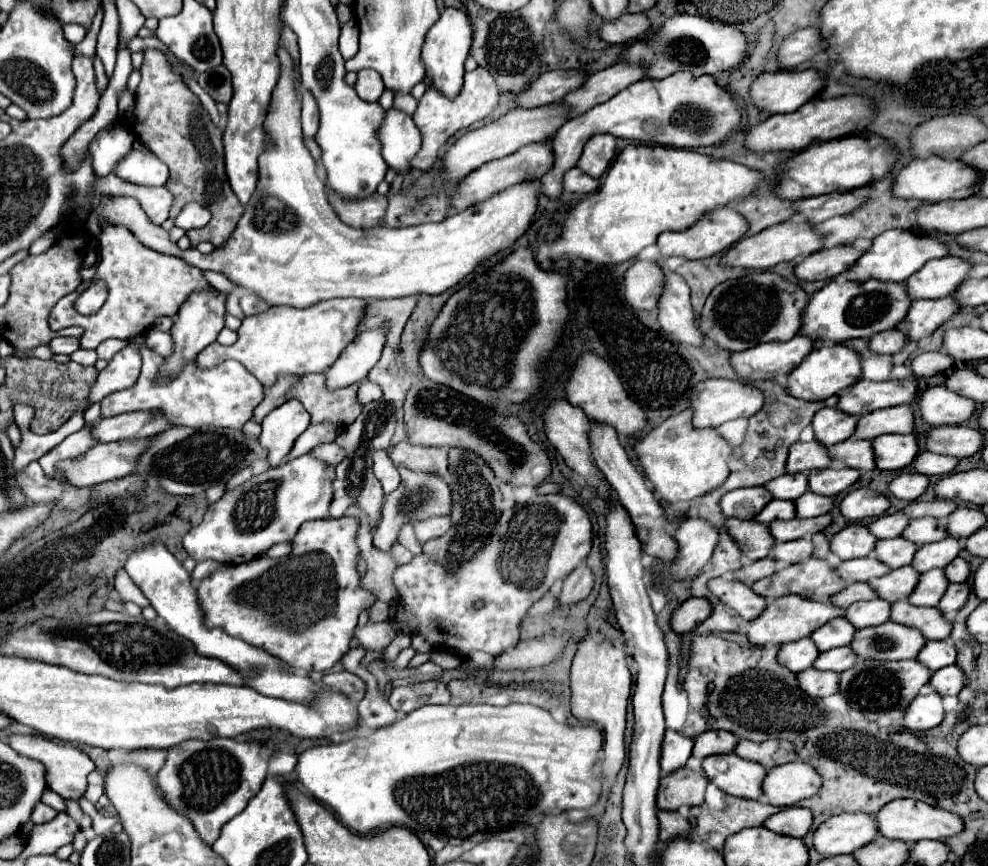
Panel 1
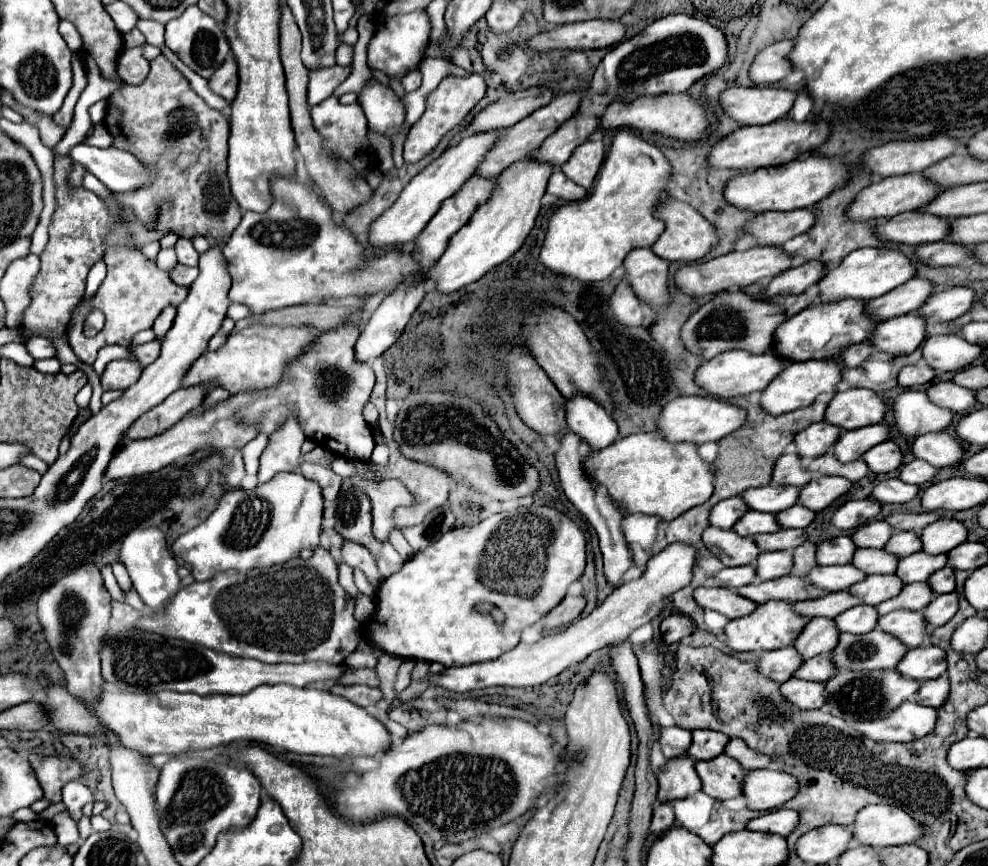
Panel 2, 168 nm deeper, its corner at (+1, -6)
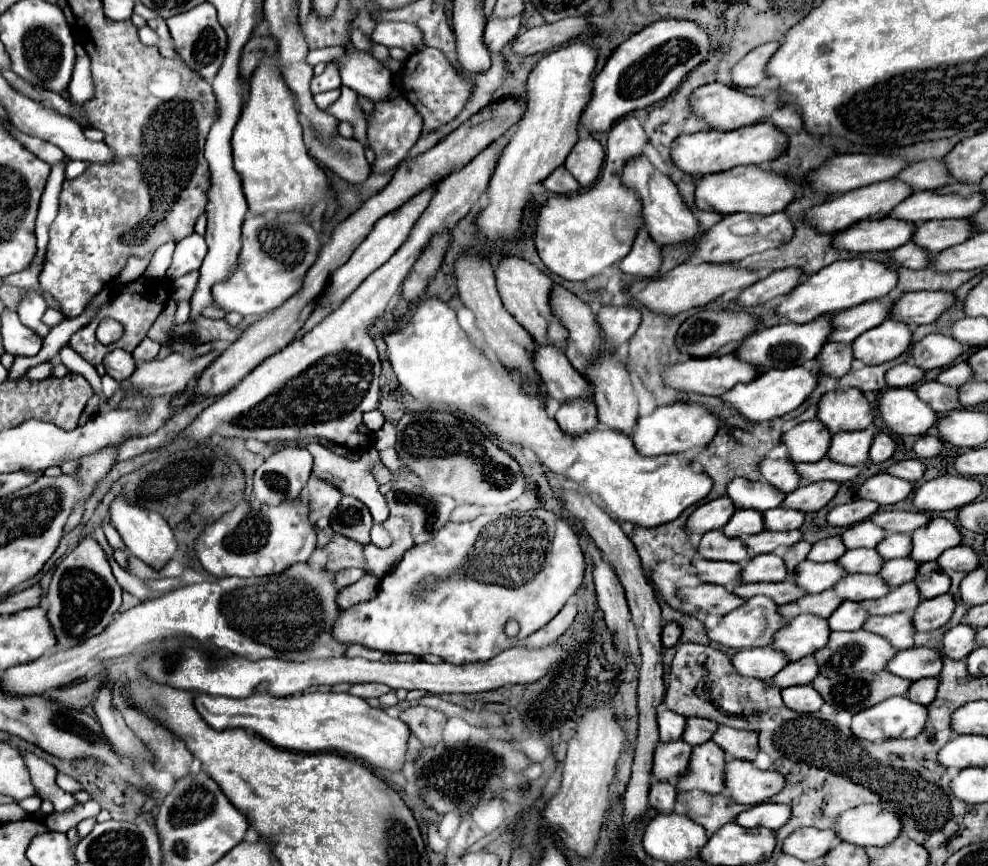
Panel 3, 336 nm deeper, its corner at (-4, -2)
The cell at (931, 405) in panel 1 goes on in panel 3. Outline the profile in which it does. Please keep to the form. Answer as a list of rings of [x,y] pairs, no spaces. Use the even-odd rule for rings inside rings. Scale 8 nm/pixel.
[[[888,388],[882,392],[878,412],[886,426],[900,436],[922,436],[936,422],[936,412],[932,412],[912,388]]]

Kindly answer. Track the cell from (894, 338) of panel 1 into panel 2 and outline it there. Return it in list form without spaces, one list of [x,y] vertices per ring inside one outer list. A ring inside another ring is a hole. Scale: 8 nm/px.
[[[867,342],[853,344],[851,348],[847,348],[847,350],[843,352],[843,362],[845,362],[849,368],[857,368],[857,366],[861,366],[871,354],[873,354],[873,346],[871,346],[871,344],[867,344]]]

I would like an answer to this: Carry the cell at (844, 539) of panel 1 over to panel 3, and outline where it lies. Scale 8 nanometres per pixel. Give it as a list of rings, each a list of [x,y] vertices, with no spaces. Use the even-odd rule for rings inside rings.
[[[834,536],[834,538],[826,538],[826,540],[816,542],[808,554],[808,560],[812,560],[812,562],[834,562],[844,552],[846,552],[846,548],[844,548],[844,544],[840,544],[840,536]]]

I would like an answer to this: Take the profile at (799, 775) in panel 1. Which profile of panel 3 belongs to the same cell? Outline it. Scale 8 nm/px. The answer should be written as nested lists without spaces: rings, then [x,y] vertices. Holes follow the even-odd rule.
[[[728,760],[724,784],[732,800],[746,806],[766,802],[784,788],[784,778],[774,770],[760,770],[746,760]]]

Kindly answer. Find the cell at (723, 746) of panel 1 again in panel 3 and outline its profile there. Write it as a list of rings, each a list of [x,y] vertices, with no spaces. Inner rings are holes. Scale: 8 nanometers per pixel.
[[[686,718],[686,726],[684,726],[684,734],[682,738],[690,744],[690,746],[698,746],[704,744],[712,738],[712,732],[716,732],[718,724],[706,718]]]

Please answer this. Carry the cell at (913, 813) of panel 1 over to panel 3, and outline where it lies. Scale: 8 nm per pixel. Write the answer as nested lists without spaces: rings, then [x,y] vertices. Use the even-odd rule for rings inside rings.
[[[864,804],[840,814],[836,818],[834,832],[842,842],[866,848],[890,844],[902,828],[894,812],[886,812],[874,804]]]

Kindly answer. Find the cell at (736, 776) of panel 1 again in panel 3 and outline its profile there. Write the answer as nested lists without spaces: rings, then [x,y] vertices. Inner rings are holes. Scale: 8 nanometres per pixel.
[[[708,740],[706,744],[694,746],[688,770],[680,776],[678,786],[682,790],[702,790],[708,794],[724,792],[724,752]]]

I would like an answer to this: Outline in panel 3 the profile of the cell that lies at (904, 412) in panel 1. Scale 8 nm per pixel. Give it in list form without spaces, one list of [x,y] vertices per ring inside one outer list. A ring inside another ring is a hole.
[[[874,426],[858,432],[838,432],[830,440],[830,448],[826,456],[838,464],[848,464],[848,466],[866,464],[868,448],[874,434],[876,434]]]

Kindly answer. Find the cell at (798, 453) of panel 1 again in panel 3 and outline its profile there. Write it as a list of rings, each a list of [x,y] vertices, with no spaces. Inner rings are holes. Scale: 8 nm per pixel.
[[[762,460],[760,462],[760,480],[774,486],[776,490],[788,494],[800,486],[800,476],[796,476],[796,466],[788,460]]]

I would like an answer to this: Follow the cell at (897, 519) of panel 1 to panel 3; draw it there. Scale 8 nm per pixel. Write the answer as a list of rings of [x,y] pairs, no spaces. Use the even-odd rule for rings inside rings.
[[[864,520],[860,524],[854,524],[842,534],[842,542],[846,548],[876,548],[876,544],[886,536],[886,532],[872,524],[870,520]]]

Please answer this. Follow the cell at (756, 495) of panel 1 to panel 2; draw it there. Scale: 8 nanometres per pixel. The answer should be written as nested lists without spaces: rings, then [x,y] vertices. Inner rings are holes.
[[[733,496],[733,498],[727,498],[719,504],[715,504],[715,508],[711,510],[711,526],[717,526],[717,528],[723,528],[723,530],[729,530],[737,524],[737,520],[741,520],[751,508],[747,506],[747,502],[741,498],[741,496]]]

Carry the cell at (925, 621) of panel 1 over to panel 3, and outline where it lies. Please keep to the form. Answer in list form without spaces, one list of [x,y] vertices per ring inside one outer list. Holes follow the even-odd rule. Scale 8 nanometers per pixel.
[[[892,614],[892,616],[868,616],[864,630],[884,636],[896,650],[906,650],[914,646],[914,628],[910,614]]]

